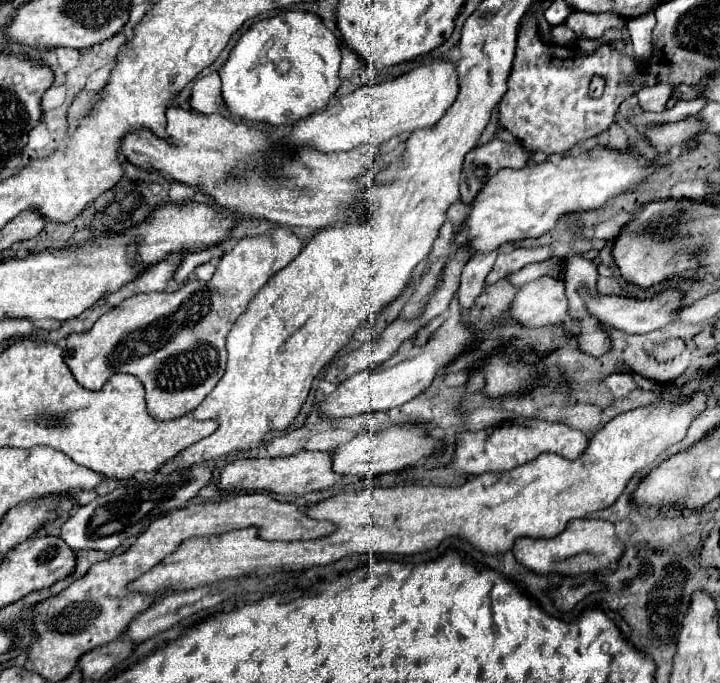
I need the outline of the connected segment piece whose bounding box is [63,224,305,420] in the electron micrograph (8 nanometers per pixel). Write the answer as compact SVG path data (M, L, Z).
M271 226L259 236L235 240L209 282L191 280L175 292L137 294L103 314L89 332L71 334L63 358L75 380L97 392L117 372L137 372L145 386L147 412L155 420L173 420L195 410L221 380L227 364L225 338L267 280L285 268L305 240L287 226Z

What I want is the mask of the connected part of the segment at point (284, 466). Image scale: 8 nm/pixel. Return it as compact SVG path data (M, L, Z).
M299 450L297 454L291 454L285 458L255 458L255 460L229 462L221 470L219 488L221 490L241 490L241 492L267 490L267 492L277 492L277 494L303 496L307 492L329 488L341 480L343 480L343 476L333 472L333 454L331 452Z

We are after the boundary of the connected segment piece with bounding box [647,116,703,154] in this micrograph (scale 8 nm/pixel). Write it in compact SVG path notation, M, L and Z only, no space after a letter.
M693 116L679 120L679 122L669 122L669 124L661 124L661 126L653 126L651 130L647 130L647 138L651 138L653 146L665 154L669 152L669 148L673 144L695 144L695 136L701 132L701 124L699 120L693 120Z

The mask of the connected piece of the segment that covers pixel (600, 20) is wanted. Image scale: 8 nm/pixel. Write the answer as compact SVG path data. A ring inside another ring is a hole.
M571 12L563 22L569 30L575 32L579 38L599 38L605 30L619 26L619 16L611 12L601 14L587 14L587 12Z

